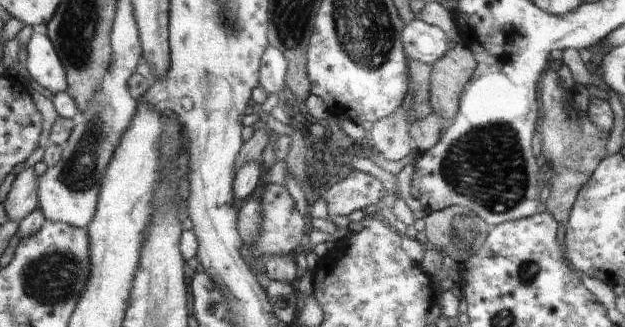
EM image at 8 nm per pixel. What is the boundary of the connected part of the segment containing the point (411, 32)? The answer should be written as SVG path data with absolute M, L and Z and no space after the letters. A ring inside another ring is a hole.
M416 18L406 24L402 36L405 38L405 50L410 60L424 62L431 68L446 54L452 42L442 28Z

